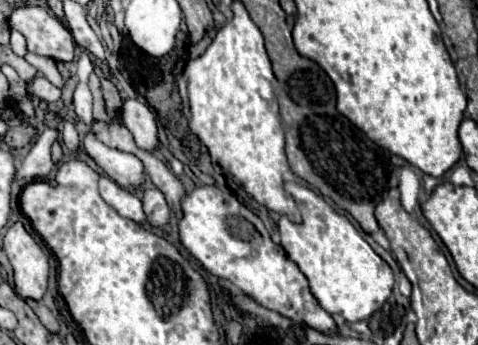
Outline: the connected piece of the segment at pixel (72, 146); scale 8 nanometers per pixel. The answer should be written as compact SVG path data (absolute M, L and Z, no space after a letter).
M70 121L64 123L62 143L64 143L64 147L66 147L68 153L76 153L76 151L78 151L78 145L80 145L80 143L78 143L78 133L76 133L76 129L74 129L74 123L70 123Z

